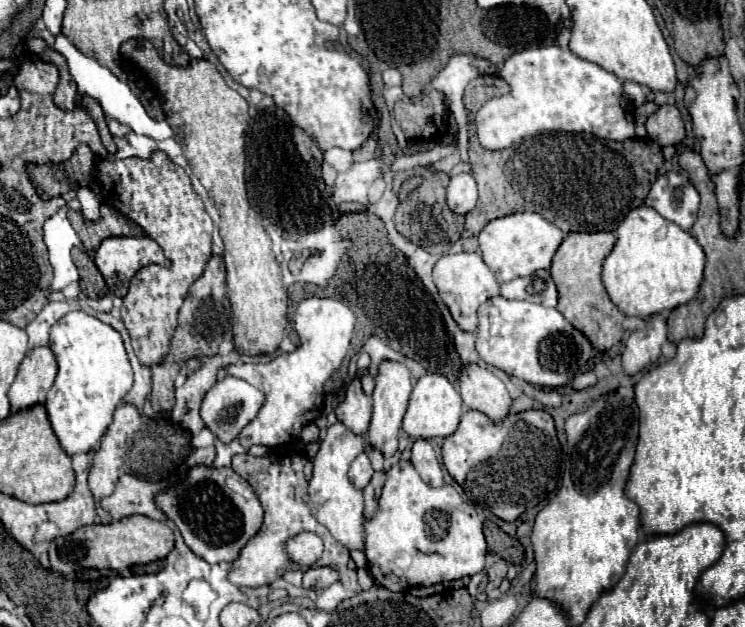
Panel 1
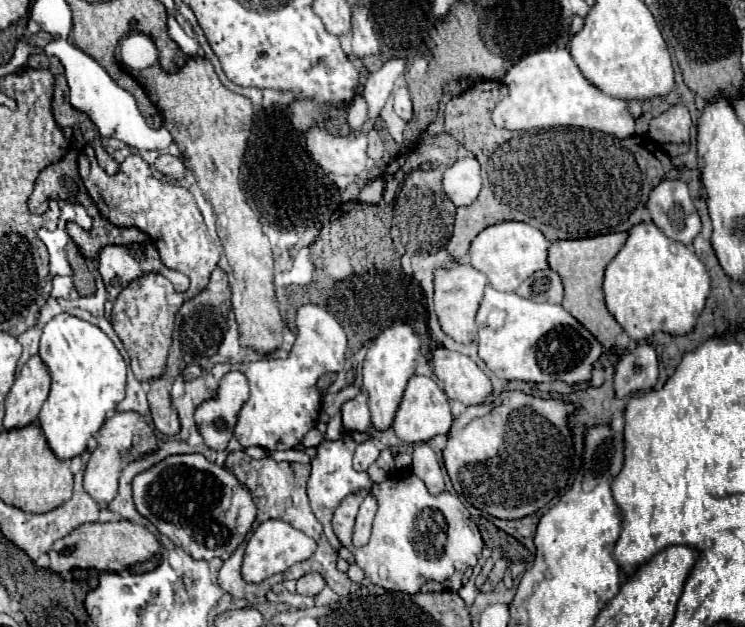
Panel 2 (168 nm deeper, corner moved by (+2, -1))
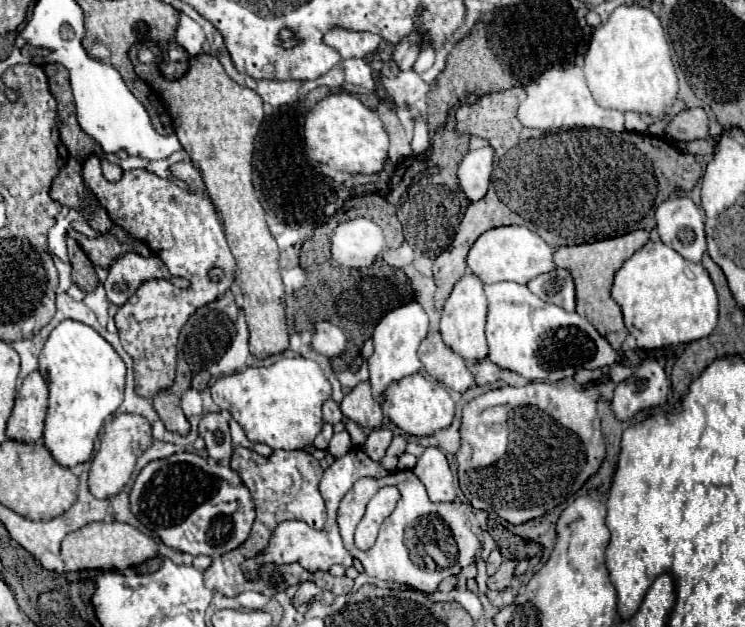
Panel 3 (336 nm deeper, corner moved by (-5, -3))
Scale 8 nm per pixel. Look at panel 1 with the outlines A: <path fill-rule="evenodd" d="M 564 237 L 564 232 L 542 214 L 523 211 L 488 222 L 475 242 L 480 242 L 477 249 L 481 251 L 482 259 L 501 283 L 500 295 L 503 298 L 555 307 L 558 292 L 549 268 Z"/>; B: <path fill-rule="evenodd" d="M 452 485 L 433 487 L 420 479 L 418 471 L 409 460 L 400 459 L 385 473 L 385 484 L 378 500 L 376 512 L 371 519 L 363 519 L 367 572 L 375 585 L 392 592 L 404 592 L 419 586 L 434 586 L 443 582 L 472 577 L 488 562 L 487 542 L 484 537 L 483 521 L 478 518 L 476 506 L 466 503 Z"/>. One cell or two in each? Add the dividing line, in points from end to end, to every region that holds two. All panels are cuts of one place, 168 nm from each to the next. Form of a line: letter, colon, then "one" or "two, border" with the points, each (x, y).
A: two, border (548, 269), (540, 268), (527, 275), (517, 276), (501, 283)
B: one

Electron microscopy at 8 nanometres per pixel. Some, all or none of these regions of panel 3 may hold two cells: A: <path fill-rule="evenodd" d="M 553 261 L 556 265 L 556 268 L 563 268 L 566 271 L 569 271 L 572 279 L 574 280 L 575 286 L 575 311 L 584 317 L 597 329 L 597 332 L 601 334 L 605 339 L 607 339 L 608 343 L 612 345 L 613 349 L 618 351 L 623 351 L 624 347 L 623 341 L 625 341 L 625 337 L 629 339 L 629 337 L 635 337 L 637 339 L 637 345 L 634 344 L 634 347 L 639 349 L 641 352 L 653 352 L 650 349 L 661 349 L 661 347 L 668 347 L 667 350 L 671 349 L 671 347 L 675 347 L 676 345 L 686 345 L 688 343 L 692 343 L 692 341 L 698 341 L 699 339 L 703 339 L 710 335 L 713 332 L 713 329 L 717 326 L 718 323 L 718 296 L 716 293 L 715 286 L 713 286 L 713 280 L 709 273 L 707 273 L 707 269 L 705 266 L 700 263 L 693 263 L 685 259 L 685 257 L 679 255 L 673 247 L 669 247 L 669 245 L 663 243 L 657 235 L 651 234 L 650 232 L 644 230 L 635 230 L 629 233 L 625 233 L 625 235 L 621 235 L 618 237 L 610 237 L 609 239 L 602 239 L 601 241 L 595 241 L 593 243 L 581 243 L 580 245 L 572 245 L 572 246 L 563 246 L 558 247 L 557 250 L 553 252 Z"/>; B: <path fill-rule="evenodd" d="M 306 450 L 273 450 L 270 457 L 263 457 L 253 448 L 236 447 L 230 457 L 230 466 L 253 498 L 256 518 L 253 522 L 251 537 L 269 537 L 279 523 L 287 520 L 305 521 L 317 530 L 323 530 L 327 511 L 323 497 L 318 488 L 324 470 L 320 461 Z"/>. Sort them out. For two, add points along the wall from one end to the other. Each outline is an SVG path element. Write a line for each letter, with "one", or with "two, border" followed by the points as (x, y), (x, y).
A: two, border (651, 234), (616, 271), (610, 288), (610, 296), (621, 311), (623, 324), (629, 336)
B: one

